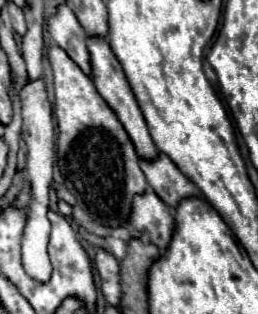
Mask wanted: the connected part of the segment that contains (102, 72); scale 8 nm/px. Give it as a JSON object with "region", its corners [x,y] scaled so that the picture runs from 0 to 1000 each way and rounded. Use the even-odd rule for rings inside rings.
{"region":[[[337,121],[337,153],[353,166],[353,210],[360,210],[360,261],[376,274],[376,293],[391,299],[391,312],[422,331],[422,344],[446,357],[446,369],[461,376],[461,389],[477,395],[484,420],[500,427],[508,452],[523,459],[523,478],[539,490],[539,503],[554,510],[601,510],[616,497],[616,478],[601,471],[585,433],[578,433],[578,414],[570,414],[570,395],[562,395],[562,376],[539,350],[539,331],[508,293],[508,274],[477,236],[477,217],[461,204],[461,191],[446,185],[446,172],[430,166],[415,127],[399,121]]]}

